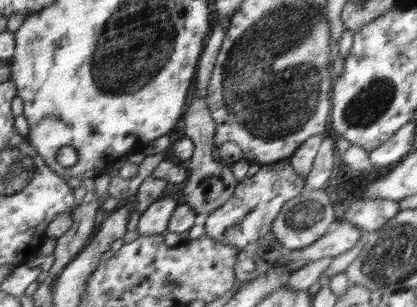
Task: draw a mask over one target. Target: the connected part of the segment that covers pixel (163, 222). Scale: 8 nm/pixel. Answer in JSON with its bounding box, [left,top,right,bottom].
[136,196,178,235]

